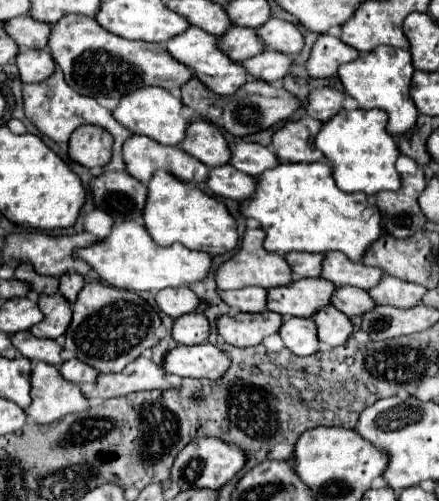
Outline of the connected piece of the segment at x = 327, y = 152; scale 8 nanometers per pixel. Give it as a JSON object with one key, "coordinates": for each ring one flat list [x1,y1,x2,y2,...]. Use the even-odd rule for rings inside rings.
{"coordinates":[[340,110,322,124,314,138,314,146,332,166,332,176,344,192,364,192,374,196,382,190,398,190,400,186,400,176,394,168,400,152,394,138,386,134,386,114,382,110]]}

